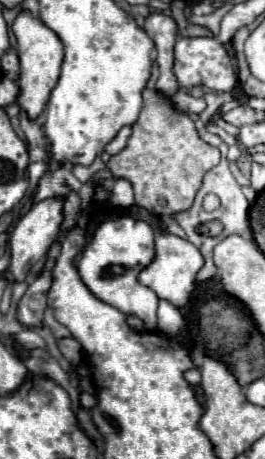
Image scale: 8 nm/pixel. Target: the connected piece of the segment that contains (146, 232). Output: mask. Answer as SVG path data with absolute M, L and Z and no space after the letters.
M118 217L104 221L92 235L92 241L82 251L78 273L86 287L104 303L120 309L126 315L136 315L144 321L146 331L156 331L158 295L138 281L142 269L154 259L154 233L148 223L134 217Z

